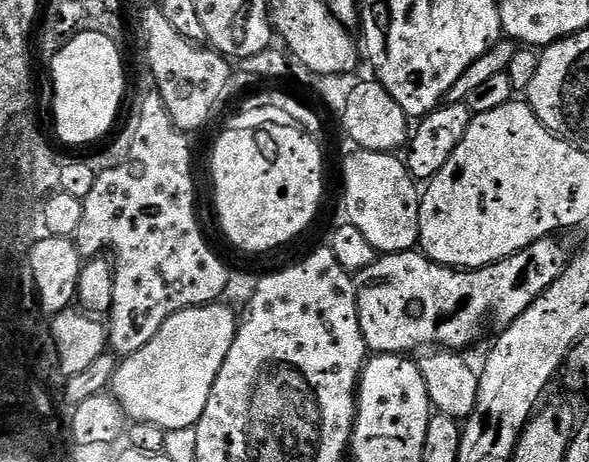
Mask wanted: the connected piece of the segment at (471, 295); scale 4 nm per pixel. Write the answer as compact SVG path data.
M556 237L539 239L526 249L492 263L489 267L457 269L434 263L419 250L403 251L397 255L380 255L366 269L355 272L356 304L362 337L369 352L378 355L404 355L421 349L447 349L460 351L468 347L480 335L484 322L491 317L497 328L509 327L515 319L522 317L534 301L564 272L570 262L569 252L564 252Z

